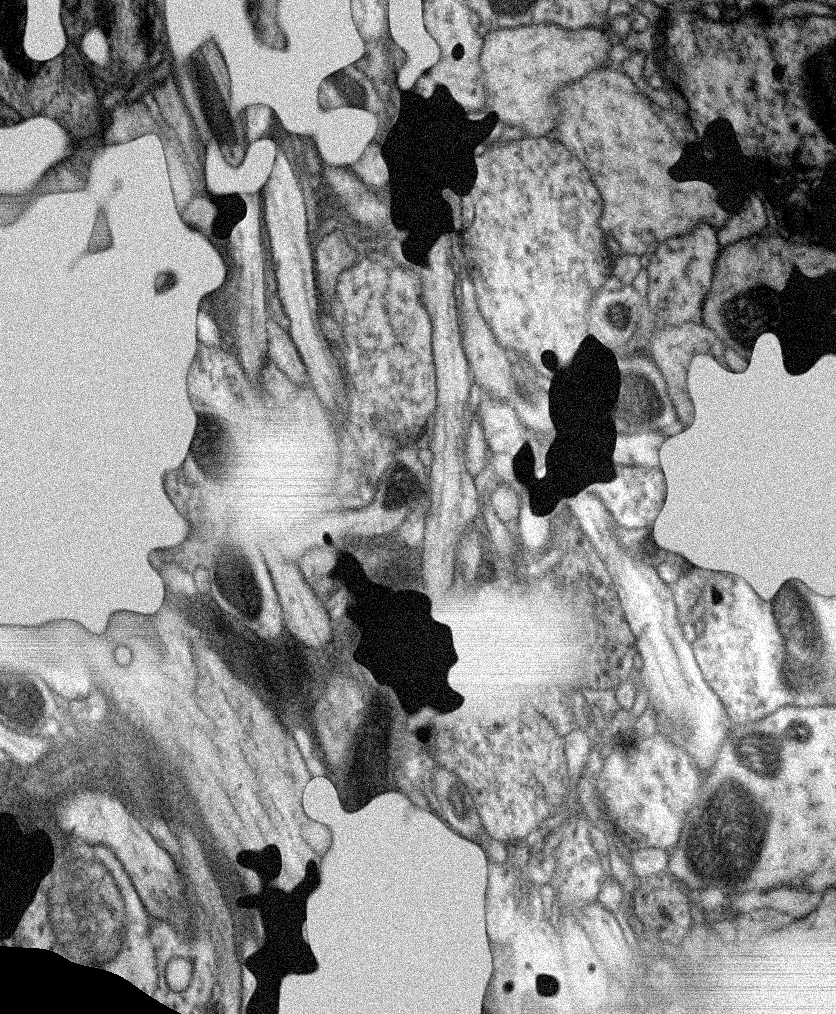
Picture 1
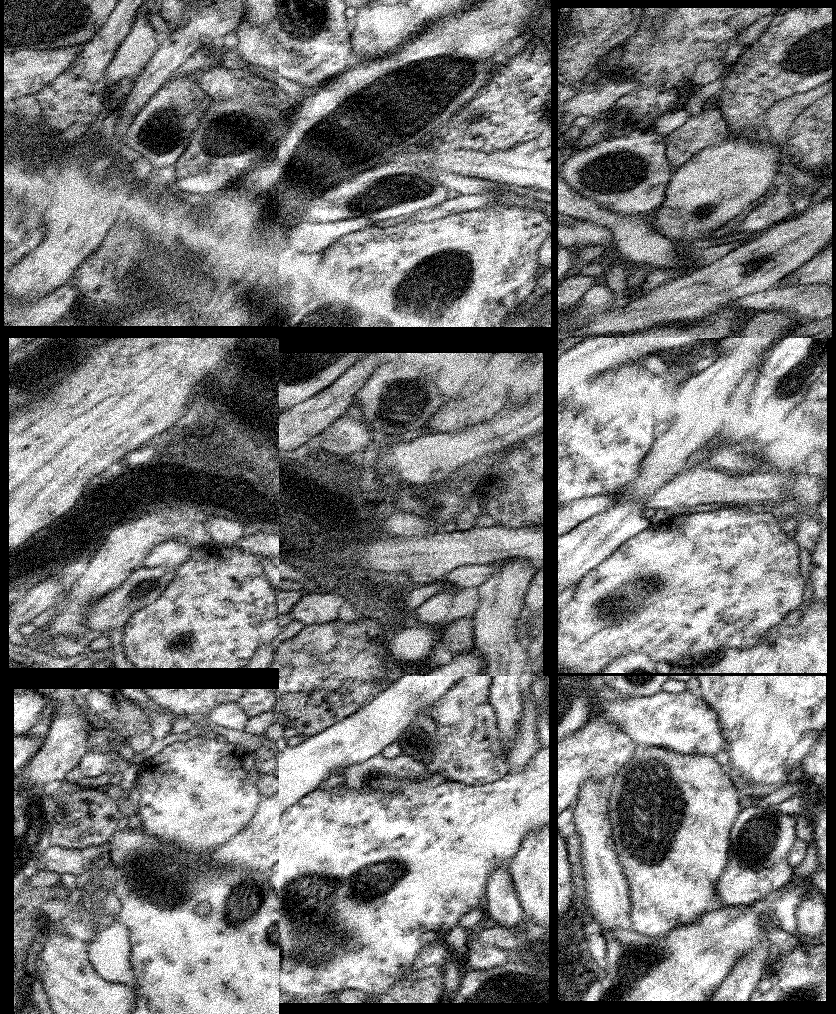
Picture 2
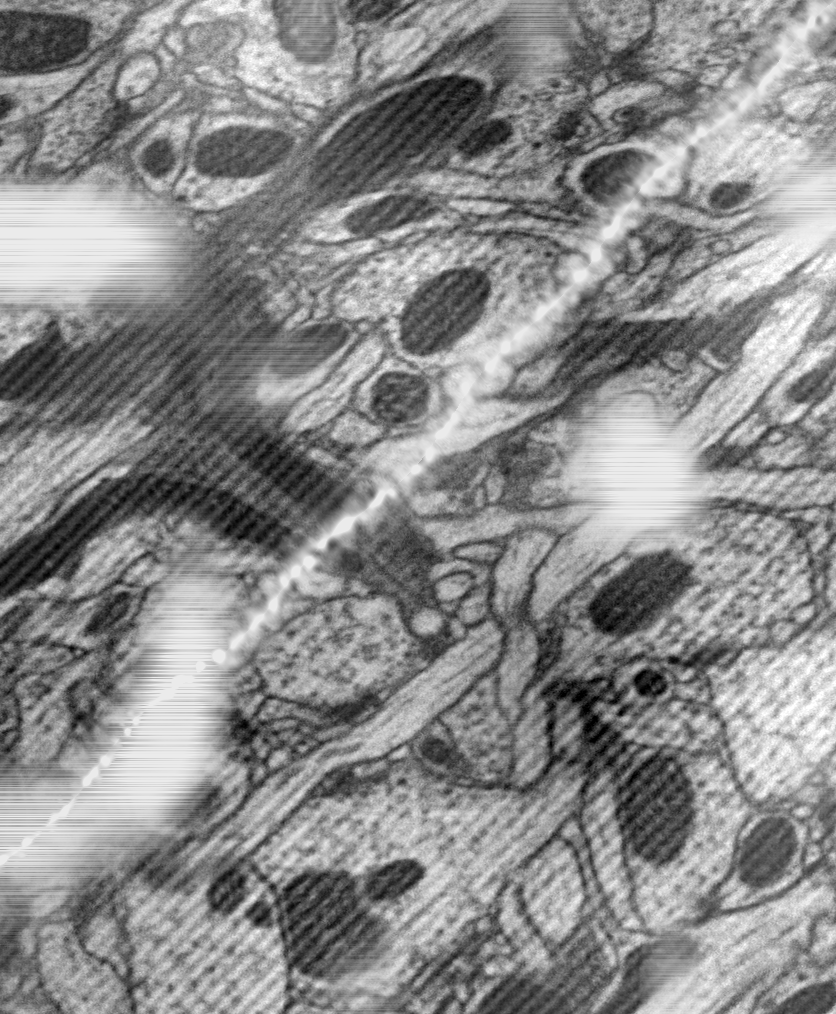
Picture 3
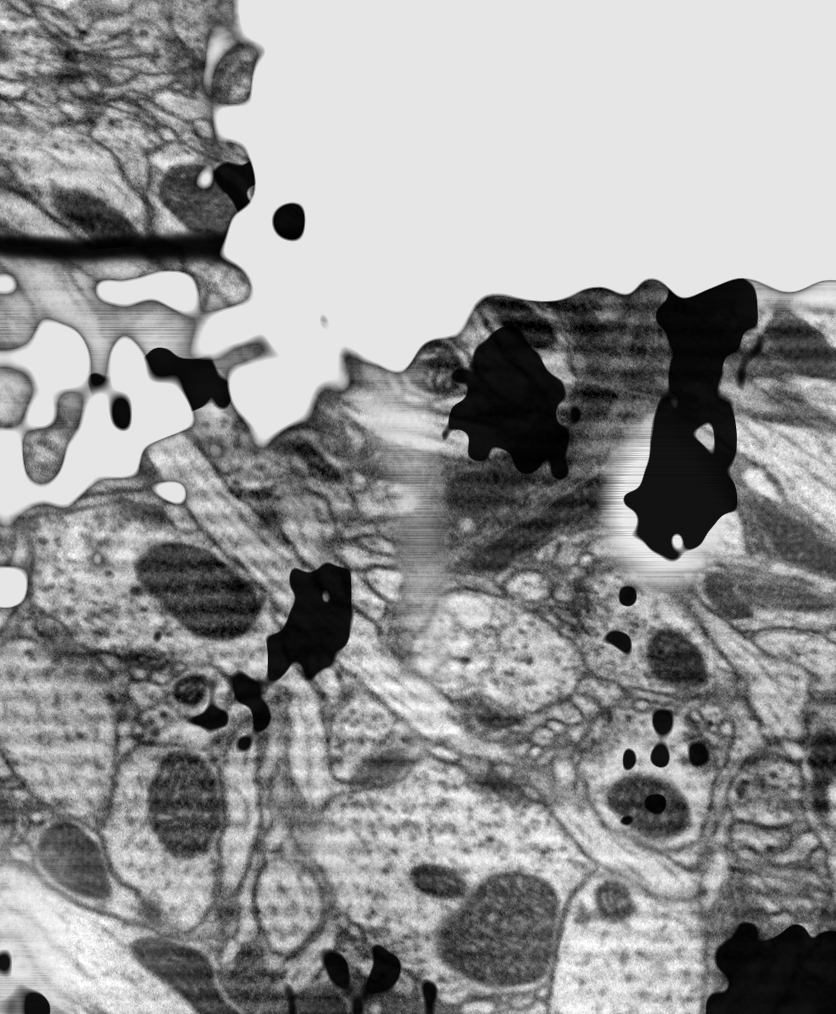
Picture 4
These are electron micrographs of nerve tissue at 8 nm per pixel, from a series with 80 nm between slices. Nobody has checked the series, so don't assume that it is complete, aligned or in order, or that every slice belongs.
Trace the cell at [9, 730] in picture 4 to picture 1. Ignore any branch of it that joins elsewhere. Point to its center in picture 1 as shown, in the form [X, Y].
[658, 180]

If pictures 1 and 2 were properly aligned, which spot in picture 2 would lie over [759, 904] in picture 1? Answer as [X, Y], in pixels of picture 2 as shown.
[96, 916]

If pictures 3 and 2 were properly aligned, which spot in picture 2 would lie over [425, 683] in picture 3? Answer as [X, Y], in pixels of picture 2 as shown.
[418, 680]

